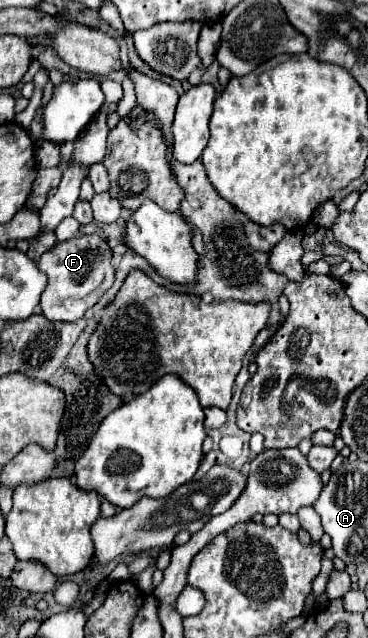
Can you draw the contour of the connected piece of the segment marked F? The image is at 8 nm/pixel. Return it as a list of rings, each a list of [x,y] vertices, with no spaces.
[[[81,235],[69,241],[57,243],[45,251],[37,261],[37,267],[47,275],[49,283],[41,295],[41,311],[51,321],[77,321],[93,307],[103,293],[113,285],[115,269],[111,267],[111,249],[99,235]]]

